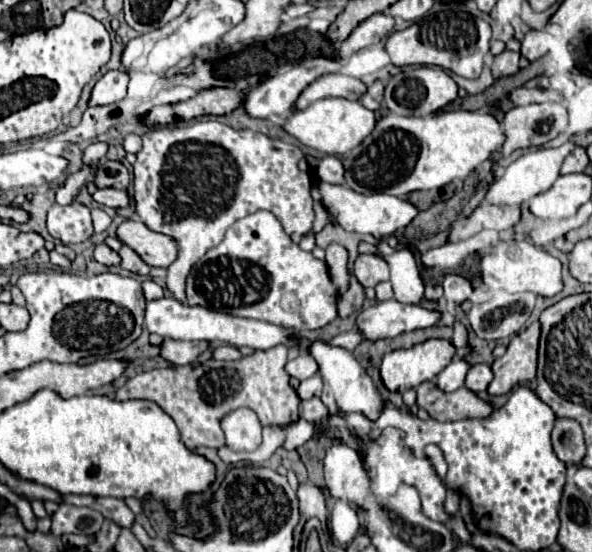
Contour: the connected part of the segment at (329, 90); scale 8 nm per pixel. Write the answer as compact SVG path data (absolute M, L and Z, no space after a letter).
M325 74L319 80L311 82L301 92L301 96L295 102L295 110L303 110L309 104L313 104L315 100L327 98L327 96L351 96L351 100L359 100L365 92L367 92L367 86L353 76Z

